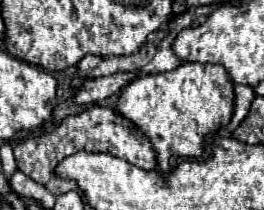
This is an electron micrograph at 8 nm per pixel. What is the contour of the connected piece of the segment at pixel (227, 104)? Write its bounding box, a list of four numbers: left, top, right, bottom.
[118,63,234,178]

